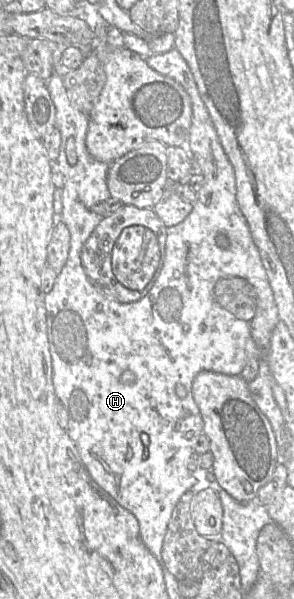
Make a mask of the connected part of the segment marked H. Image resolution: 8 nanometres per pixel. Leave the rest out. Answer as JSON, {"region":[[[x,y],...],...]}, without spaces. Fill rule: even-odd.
{"region":[[[173,48],[172,50],[166,52],[166,53],[162,53],[162,54],[152,54],[151,56],[149,57],[144,57],[144,59],[146,59],[146,62],[147,64],[152,68],[154,69],[156,72],[164,75],[164,76],[168,76],[172,79],[174,79],[175,81],[177,81],[180,85],[182,85],[182,87],[186,90],[186,92],[189,94],[190,96],[190,99],[191,99],[191,103],[192,103],[192,123],[191,123],[191,127],[190,127],[190,132],[189,132],[189,138],[188,138],[188,142],[187,142],[187,149],[191,155],[191,157],[193,158],[193,170],[192,170],[192,174],[193,173],[201,173],[204,177],[204,181],[203,181],[203,185],[201,187],[201,189],[198,191],[197,193],[197,198],[195,200],[195,202],[193,203],[193,209],[191,211],[191,213],[179,224],[177,225],[174,225],[174,226],[171,226],[171,227],[168,227],[166,229],[166,243],[165,243],[165,259],[164,259],[164,263],[163,263],[163,266],[162,266],[162,269],[158,275],[158,278],[156,279],[154,285],[152,286],[152,288],[149,290],[149,292],[144,296],[142,297],[140,300],[138,301],[135,301],[135,302],[131,302],[131,303],[121,303],[107,295],[104,295],[102,292],[100,292],[91,282],[90,280],[88,279],[85,271],[84,271],[84,268],[82,266],[82,262],[81,262],[81,251],[82,251],[82,248],[83,248],[83,245],[85,244],[87,238],[80,238],[79,236],[79,231],[78,231],[78,238],[79,238],[79,247],[78,247],[78,251],[77,251],[77,259],[76,260],[76,248],[73,248],[73,244],[71,244],[71,240],[73,240],[73,233],[72,231],[69,231],[70,232],[70,249],[69,249],[69,254],[68,254],[68,257],[67,257],[67,261],[66,261],[66,264],[64,265],[64,267],[62,268],[62,270],[58,273],[57,275],[57,278],[54,282],[54,286],[53,286],[53,289],[45,295],[45,308],[46,308],[46,327],[47,327],[47,338],[48,338],[48,346],[49,346],[49,352],[50,352],[50,356],[51,356],[51,364],[52,364],[52,383],[53,383],[53,387],[54,387],[54,391],[55,391],[55,394],[56,394],[56,397],[57,397],[57,400],[59,400],[65,407],[65,409],[67,410],[68,414],[69,414],[69,422],[68,422],[68,426],[67,426],[67,434],[69,435],[69,437],[71,438],[71,440],[74,442],[74,444],[76,445],[78,451],[79,451],[79,454],[81,456],[81,459],[82,461],[84,462],[85,464],[85,467],[87,469],[87,472],[90,476],[90,478],[92,479],[92,481],[99,487],[101,488],[103,491],[105,491],[107,494],[109,494],[118,504],[120,504],[123,508],[125,508],[126,510],[128,510],[130,513],[132,513],[135,518],[137,519],[138,523],[139,523],[139,529],[140,529],[140,537],[141,537],[141,540],[142,542],[144,543],[144,545],[147,547],[147,549],[153,554],[153,556],[157,559],[158,563],[160,564],[161,567],[165,567],[164,565],[164,562],[163,562],[163,559],[162,559],[162,546],[163,546],[163,541],[164,541],[164,537],[165,537],[165,534],[166,534],[166,531],[167,531],[167,528],[168,528],[168,523],[170,521],[170,518],[171,518],[171,515],[172,515],[172,512],[173,512],[173,509],[174,507],[176,506],[177,502],[179,501],[179,499],[181,498],[181,496],[188,490],[190,490],[192,488],[192,486],[197,482],[197,480],[195,479],[195,477],[193,477],[192,473],[188,470],[187,468],[187,463],[189,461],[189,458],[191,456],[191,454],[194,451],[194,447],[195,447],[195,444],[196,444],[196,441],[198,439],[198,437],[203,434],[203,428],[204,428],[204,423],[203,423],[203,419],[201,417],[201,413],[199,411],[199,408],[198,406],[196,405],[195,401],[194,401],[194,398],[193,398],[193,395],[192,395],[192,383],[193,383],[193,380],[194,378],[196,377],[196,375],[198,373],[200,373],[201,371],[211,371],[211,372],[215,372],[215,373],[220,373],[220,374],[224,374],[224,375],[230,375],[230,376],[238,376],[241,374],[245,364],[246,364],[246,360],[248,359],[249,356],[256,356],[258,355],[258,363],[260,361],[260,350],[257,348],[257,347],[254,347],[255,346],[255,343],[253,342],[253,339],[251,337],[251,334],[250,334],[250,326],[236,326],[234,325],[235,323],[235,319],[237,320],[240,320],[240,319],[243,319],[243,320],[240,320],[240,322],[249,322],[253,319],[254,315],[255,315],[255,312],[256,312],[256,295],[260,295],[260,294],[264,294],[264,298],[266,298],[266,301],[267,301],[267,296],[269,298],[269,302],[273,301],[273,304],[276,306],[276,303],[275,303],[275,300],[274,300],[274,296],[273,296],[273,292],[272,292],[272,289],[270,287],[270,284],[268,282],[268,279],[267,279],[267,274],[266,274],[266,271],[263,267],[263,264],[262,264],[262,261],[261,261],[261,257],[260,257],[260,253],[258,251],[258,248],[256,247],[254,241],[253,241],[253,238],[252,238],[252,235],[250,233],[250,229],[249,229],[249,226],[248,226],[248,223],[244,217],[244,215],[242,214],[240,208],[239,208],[239,205],[237,203],[237,200],[236,200],[236,180],[235,180],[235,175],[234,175],[234,170],[233,170],[233,167],[220,143],[220,140],[218,138],[218,135],[217,135],[217,132],[216,132],[216,129],[215,129],[215,126],[211,120],[211,117],[208,113],[208,110],[206,109],[206,106],[204,105],[200,95],[199,95],[199,92],[198,92],[198,88],[197,88],[197,85],[196,85],[196,82],[194,80],[194,77],[193,77],[193,74],[187,64],[187,62],[185,61],[185,59],[182,57],[182,55],[180,54],[180,52]],[[219,233],[222,233],[224,235],[226,235],[228,238],[229,238],[229,247],[228,248],[220,248],[217,246],[216,244],[216,236],[219,234]],[[177,384],[181,384],[185,390],[185,395],[183,397],[179,397],[177,396],[176,392],[175,392],[175,388],[176,388],[176,385]]]}

